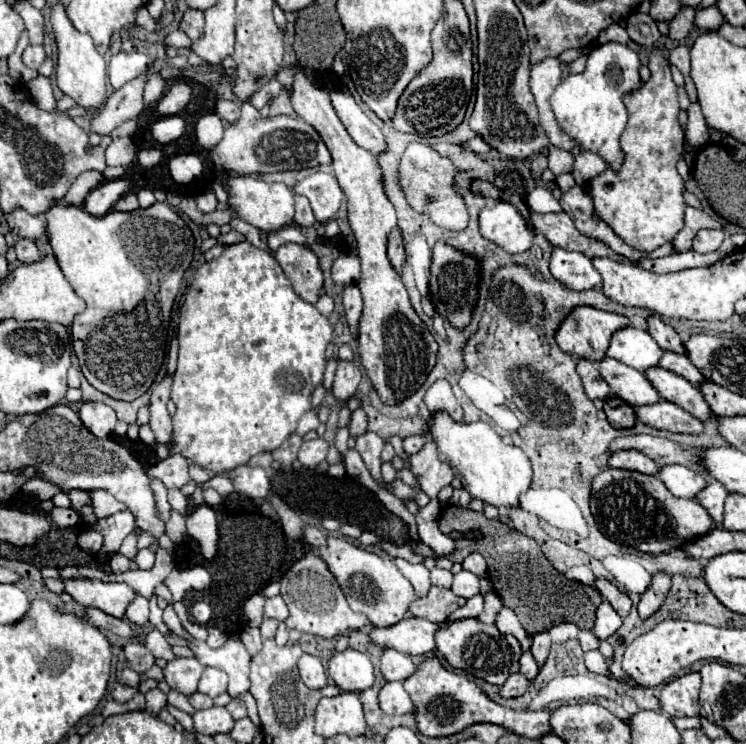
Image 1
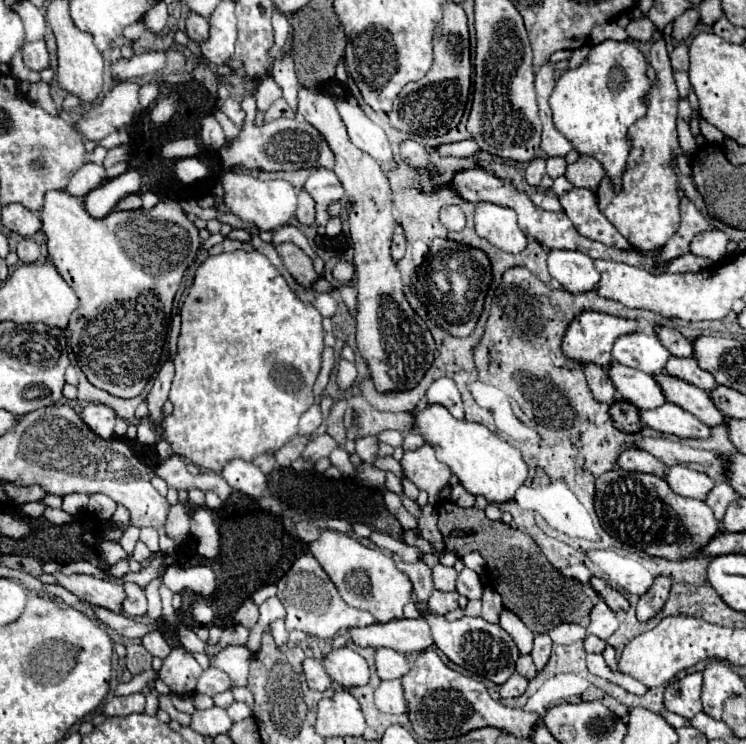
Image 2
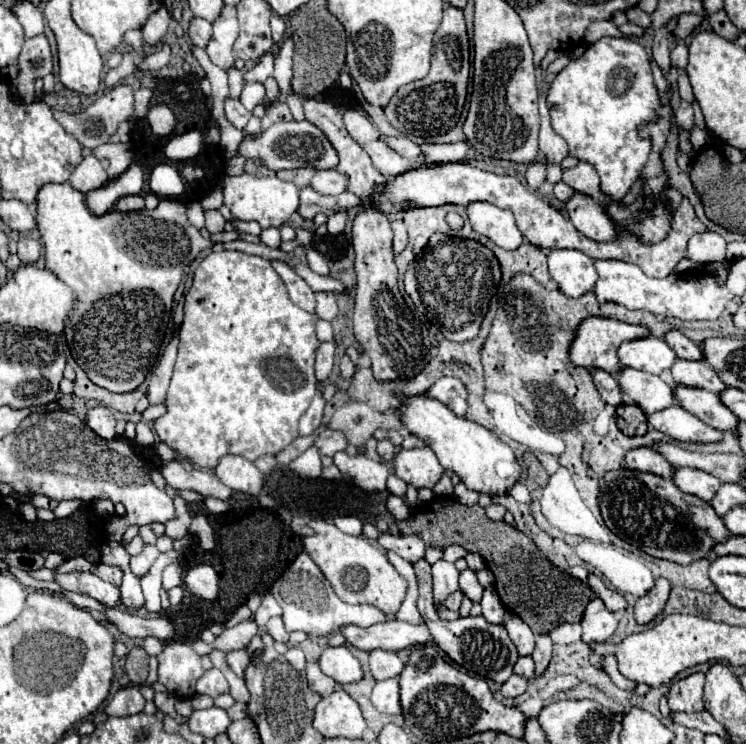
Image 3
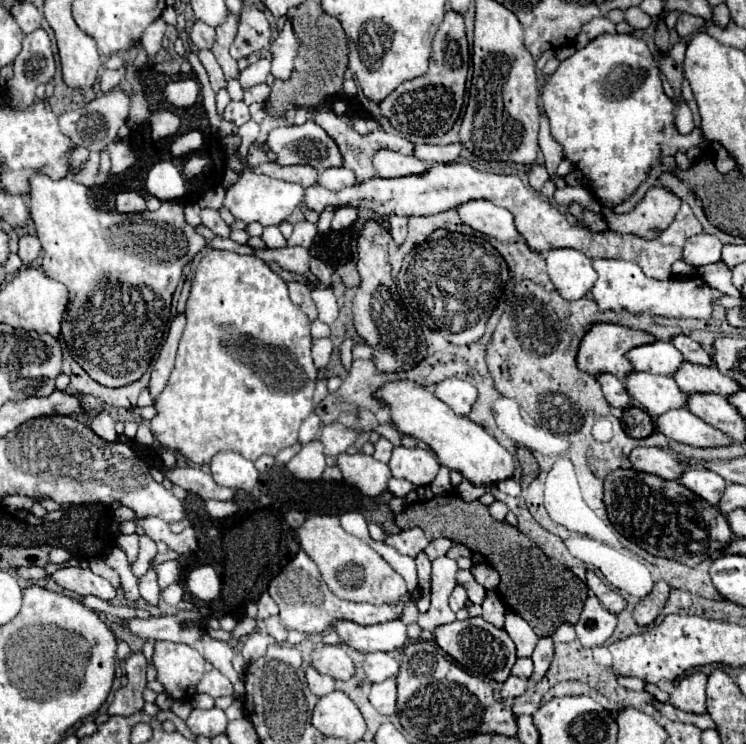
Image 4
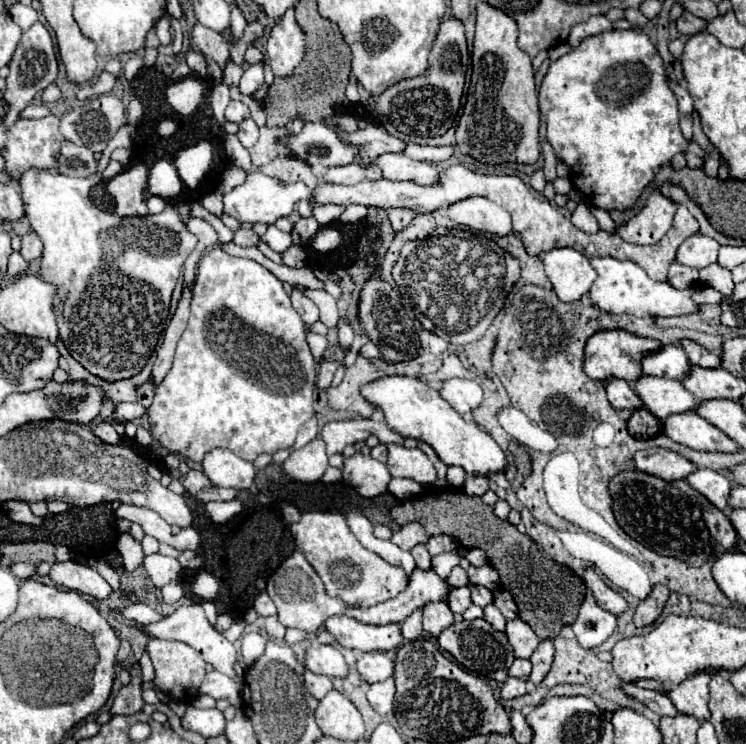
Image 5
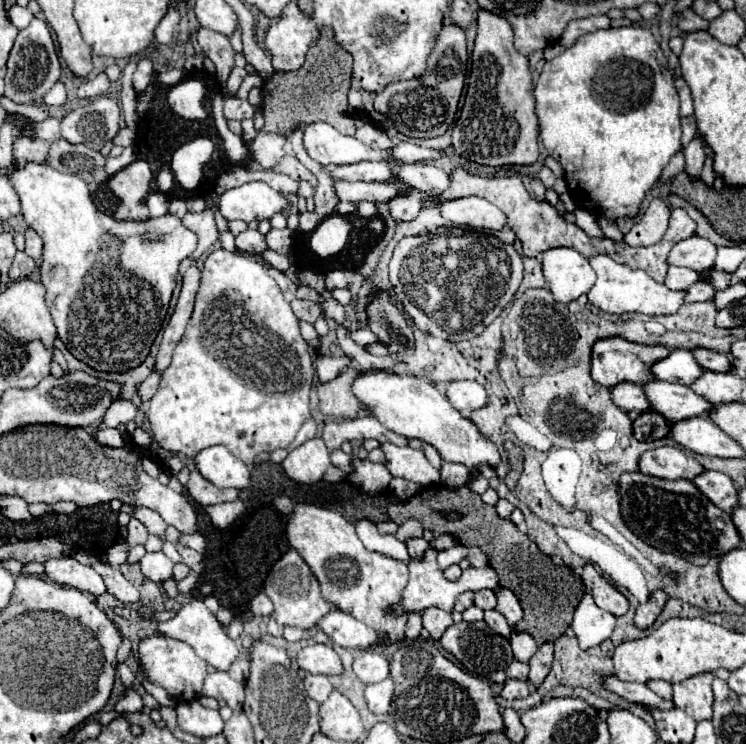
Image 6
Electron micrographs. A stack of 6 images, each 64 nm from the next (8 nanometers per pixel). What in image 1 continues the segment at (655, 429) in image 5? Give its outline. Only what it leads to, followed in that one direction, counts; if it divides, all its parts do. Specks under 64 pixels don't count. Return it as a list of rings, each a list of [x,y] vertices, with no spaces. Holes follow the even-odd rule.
[[[620,398],[604,400],[604,414],[606,414],[610,426],[614,426],[614,428],[628,428],[628,426],[634,426],[634,422],[636,422],[634,408],[624,404],[624,400],[620,400]]]

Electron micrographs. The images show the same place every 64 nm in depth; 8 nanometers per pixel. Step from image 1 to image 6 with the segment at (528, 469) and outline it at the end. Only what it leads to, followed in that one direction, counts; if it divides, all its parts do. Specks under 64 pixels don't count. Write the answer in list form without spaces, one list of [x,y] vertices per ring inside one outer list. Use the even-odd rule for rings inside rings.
[[[370,370],[354,380],[352,392],[388,430],[406,438],[418,438],[432,444],[440,452],[444,462],[464,464],[470,470],[476,470],[478,466],[500,464],[500,452],[496,444],[490,438],[482,436],[476,424],[472,424],[458,410],[454,410],[448,398],[438,392],[426,378]]]

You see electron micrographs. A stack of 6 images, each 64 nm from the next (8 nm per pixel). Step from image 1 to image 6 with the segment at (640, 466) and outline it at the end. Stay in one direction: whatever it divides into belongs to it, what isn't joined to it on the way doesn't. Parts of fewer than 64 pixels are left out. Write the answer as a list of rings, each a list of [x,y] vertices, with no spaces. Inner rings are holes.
[[[672,446],[654,448],[654,450],[644,452],[640,456],[638,466],[642,474],[650,474],[650,476],[664,478],[664,480],[678,480],[678,478],[692,480],[704,470],[692,456]]]

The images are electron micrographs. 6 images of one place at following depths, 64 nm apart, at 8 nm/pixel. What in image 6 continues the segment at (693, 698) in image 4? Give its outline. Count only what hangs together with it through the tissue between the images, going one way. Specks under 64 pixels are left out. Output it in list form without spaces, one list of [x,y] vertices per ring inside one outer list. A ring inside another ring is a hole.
[[[696,674],[684,682],[674,684],[674,704],[690,714],[694,720],[710,720],[712,718],[712,684],[714,674]]]

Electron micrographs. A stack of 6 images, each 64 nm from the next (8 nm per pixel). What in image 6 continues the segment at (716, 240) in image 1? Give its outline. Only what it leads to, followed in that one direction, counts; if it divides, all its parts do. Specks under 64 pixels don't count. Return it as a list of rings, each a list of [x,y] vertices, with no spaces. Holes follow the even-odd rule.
[[[690,236],[672,248],[668,264],[704,272],[714,266],[714,258],[716,258],[716,246],[710,240],[702,236]]]

